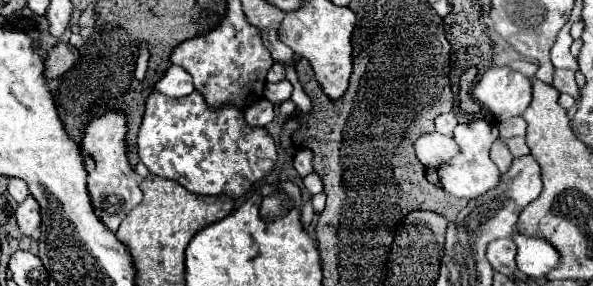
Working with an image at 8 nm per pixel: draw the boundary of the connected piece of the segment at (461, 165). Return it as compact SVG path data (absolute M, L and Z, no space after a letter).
M474 120L474 122L460 123L453 132L454 140L460 144L462 154L438 168L438 178L444 184L444 190L456 198L478 198L490 188L496 188L500 184L500 172L496 164L490 160L490 146L498 138L498 126L486 122L486 120Z

